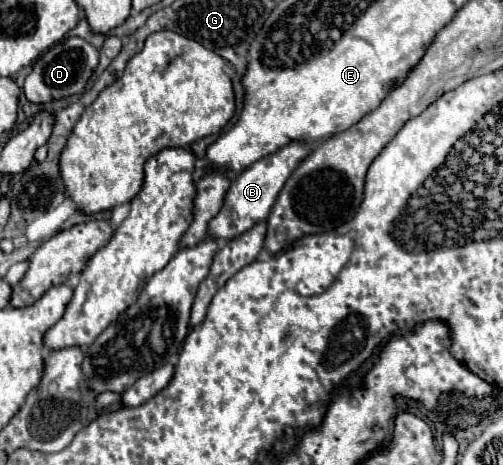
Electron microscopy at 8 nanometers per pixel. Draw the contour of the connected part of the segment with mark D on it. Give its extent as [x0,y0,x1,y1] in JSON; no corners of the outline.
[24,37,98,103]

